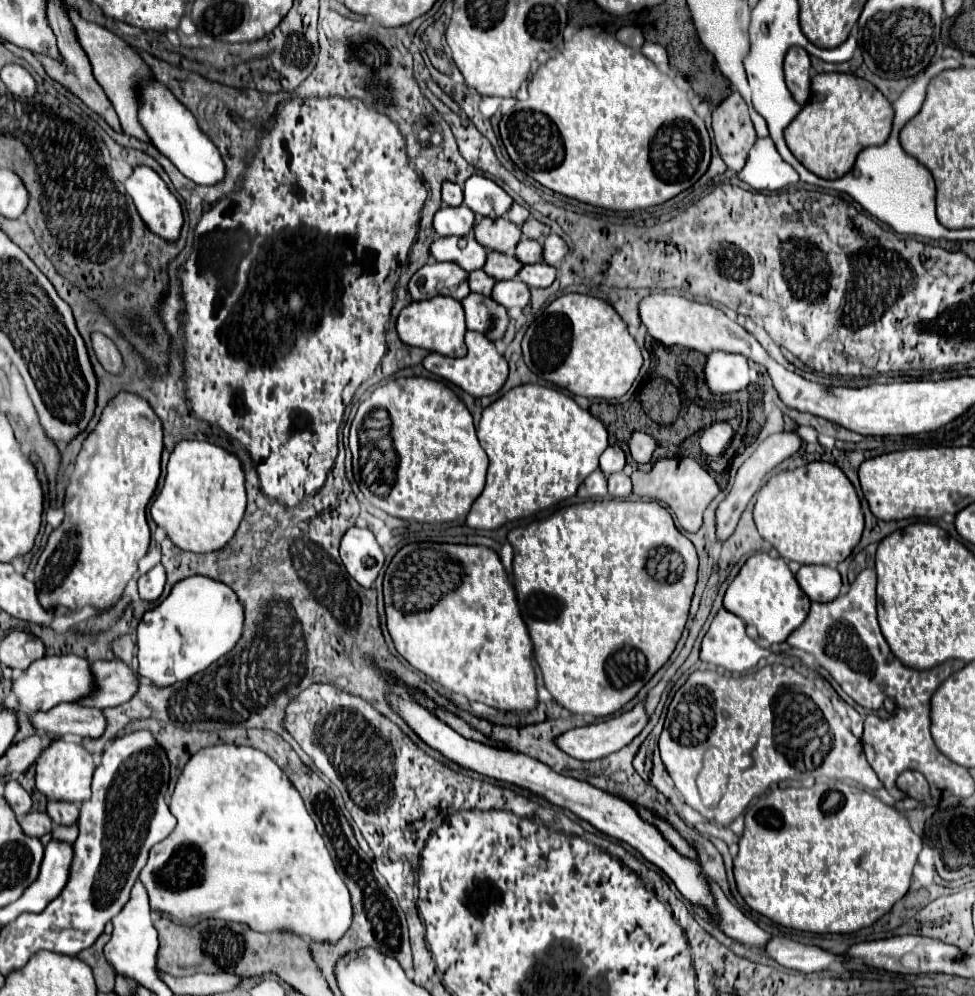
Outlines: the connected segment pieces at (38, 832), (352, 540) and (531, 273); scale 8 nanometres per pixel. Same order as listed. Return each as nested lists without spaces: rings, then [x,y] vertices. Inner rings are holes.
[[[29,812],[27,816],[19,818],[19,826],[23,828],[23,832],[27,832],[27,836],[35,836],[35,838],[41,838],[43,834],[51,832],[53,828],[53,822],[47,814],[43,812]]]
[[[357,526],[349,528],[343,534],[339,552],[341,552],[341,560],[347,568],[347,572],[363,588],[369,588],[375,582],[375,578],[385,562],[385,556],[381,552],[373,532],[367,528],[357,528]]]
[[[539,262],[535,266],[525,266],[517,278],[531,288],[547,288],[557,278],[557,270],[545,262]]]

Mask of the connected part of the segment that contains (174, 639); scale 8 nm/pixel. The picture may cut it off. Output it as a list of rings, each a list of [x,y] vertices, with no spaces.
[[[205,576],[181,580],[155,610],[143,616],[137,626],[137,672],[159,688],[187,680],[227,654],[237,644],[241,628],[243,606],[231,588]]]

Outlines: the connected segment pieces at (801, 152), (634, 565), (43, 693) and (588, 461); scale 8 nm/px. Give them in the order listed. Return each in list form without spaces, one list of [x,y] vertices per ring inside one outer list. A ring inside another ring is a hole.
[[[817,74],[811,80],[811,96],[795,120],[785,128],[785,142],[791,154],[819,178],[841,178],[857,154],[867,146],[887,140],[893,122],[889,100],[867,80],[853,74]]]
[[[587,500],[581,504],[571,504],[545,520],[535,520],[529,526],[513,528],[507,534],[507,540],[513,546],[513,580],[521,618],[527,624],[535,650],[535,660],[541,668],[545,688],[551,692],[553,700],[573,714],[591,714],[597,718],[621,710],[645,686],[645,682],[665,664],[683,632],[693,588],[697,582],[697,554],[693,544],[675,528],[671,514],[661,504],[627,500]]]
[[[75,654],[65,656],[45,656],[35,660],[27,670],[23,670],[17,678],[13,678],[11,692],[17,700],[17,706],[25,712],[47,712],[61,702],[75,702],[93,690],[93,676],[89,670],[89,662]]]
[[[532,383],[515,386],[499,400],[489,404],[481,414],[477,438],[481,442],[481,448],[489,456],[489,470],[485,490],[473,502],[473,508],[467,516],[467,524],[471,528],[483,530],[501,528],[505,522],[527,518],[539,510],[545,510],[575,496],[579,484],[593,470],[599,468],[599,456],[609,446],[605,426],[587,410],[579,408],[573,398],[569,398],[556,387]]]

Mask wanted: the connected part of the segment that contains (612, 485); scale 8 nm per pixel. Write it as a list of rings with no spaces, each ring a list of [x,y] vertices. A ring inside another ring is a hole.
[[[623,472],[611,474],[607,478],[607,482],[609,482],[609,494],[613,498],[629,498],[631,496],[631,480]]]

